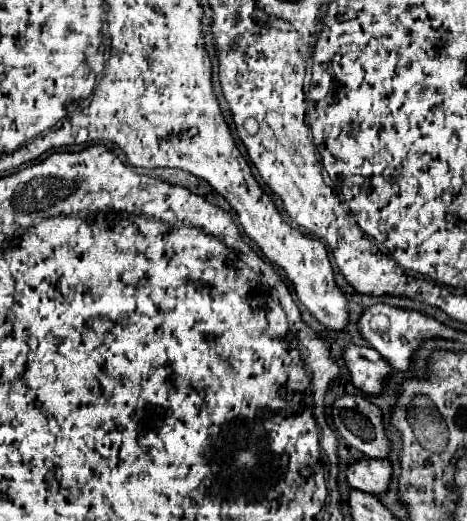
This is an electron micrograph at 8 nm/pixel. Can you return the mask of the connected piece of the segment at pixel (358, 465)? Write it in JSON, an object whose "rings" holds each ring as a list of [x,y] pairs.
{"rings":[[[353,459],[349,461],[345,475],[351,487],[379,495],[389,487],[391,463],[387,459]]]}

